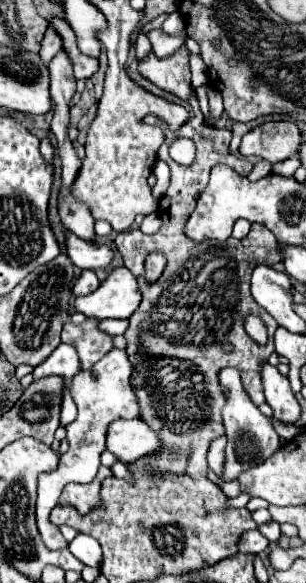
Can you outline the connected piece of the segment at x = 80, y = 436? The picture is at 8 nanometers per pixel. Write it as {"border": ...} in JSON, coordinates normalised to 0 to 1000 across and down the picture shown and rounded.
{"border":[[[363,599],[324,623],[310,623],[304,633],[291,636],[258,636],[232,650],[232,681],[258,702],[252,719],[219,729],[219,756],[225,756],[225,774],[193,784],[193,798],[167,811],[127,815],[127,852],[121,852],[121,870],[114,870],[114,887],[121,887],[121,907],[134,914],[134,925],[154,942],[186,945],[212,942],[219,928],[199,918],[193,904],[167,901],[160,880],[186,866],[193,849],[219,828],[297,828],[317,815],[317,804],[330,798],[324,784],[343,774],[343,750],[350,750],[350,732],[376,719],[454,719],[454,691],[441,684],[441,671],[428,664],[428,640],[435,626],[415,616],[415,605],[402,599]]]}

